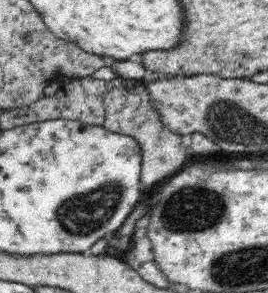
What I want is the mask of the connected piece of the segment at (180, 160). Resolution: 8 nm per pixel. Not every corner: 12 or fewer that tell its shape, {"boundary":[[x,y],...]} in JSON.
{"boundary":[[108,80],[104,128],[142,146],[140,183],[188,163],[191,134],[162,125],[142,80]]}

